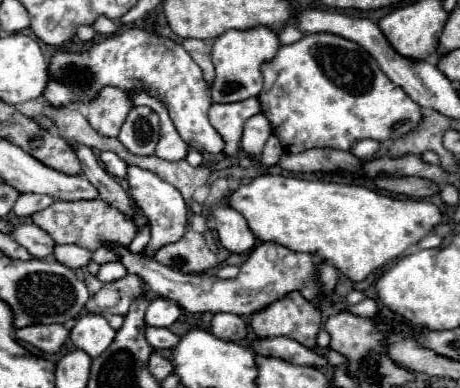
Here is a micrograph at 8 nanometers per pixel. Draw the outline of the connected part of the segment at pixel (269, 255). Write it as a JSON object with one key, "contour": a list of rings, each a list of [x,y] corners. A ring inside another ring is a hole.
{"contour":[[[263,242],[259,244],[249,258],[243,262],[241,272],[233,280],[221,280],[209,274],[183,274],[179,270],[167,268],[159,262],[143,260],[143,252],[131,252],[129,248],[119,248],[119,244],[105,244],[111,252],[119,256],[119,262],[127,268],[127,272],[137,274],[145,280],[145,284],[159,296],[173,300],[181,308],[189,312],[233,312],[239,316],[251,316],[255,310],[269,306],[271,302],[283,298],[291,290],[299,290],[307,300],[321,296],[319,286],[315,284],[315,260],[311,254],[293,252],[281,244]]]}

